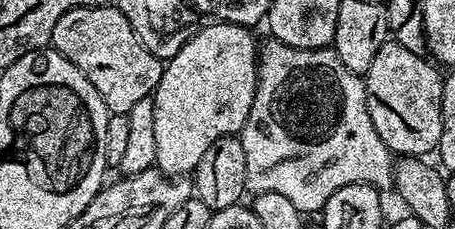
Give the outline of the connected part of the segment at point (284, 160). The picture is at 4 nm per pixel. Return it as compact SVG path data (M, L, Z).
M269 38L268 44L261 46L258 51L258 66L256 68L256 96L254 105L250 105L250 113L244 122L244 128L238 133L238 138L242 141L242 150L246 152L246 185L248 191L253 196L262 193L282 193L282 197L287 197L301 213L308 211L319 212L325 205L328 198L338 189L346 185L358 185L365 183L377 189L392 187L392 165L394 162L393 152L388 150L388 146L378 137L378 129L374 129L374 121L370 121L370 109L366 105L366 89L361 76L356 75L342 61L336 58L335 50L328 47L318 49L302 49L288 47L285 43L279 43L277 39Z

